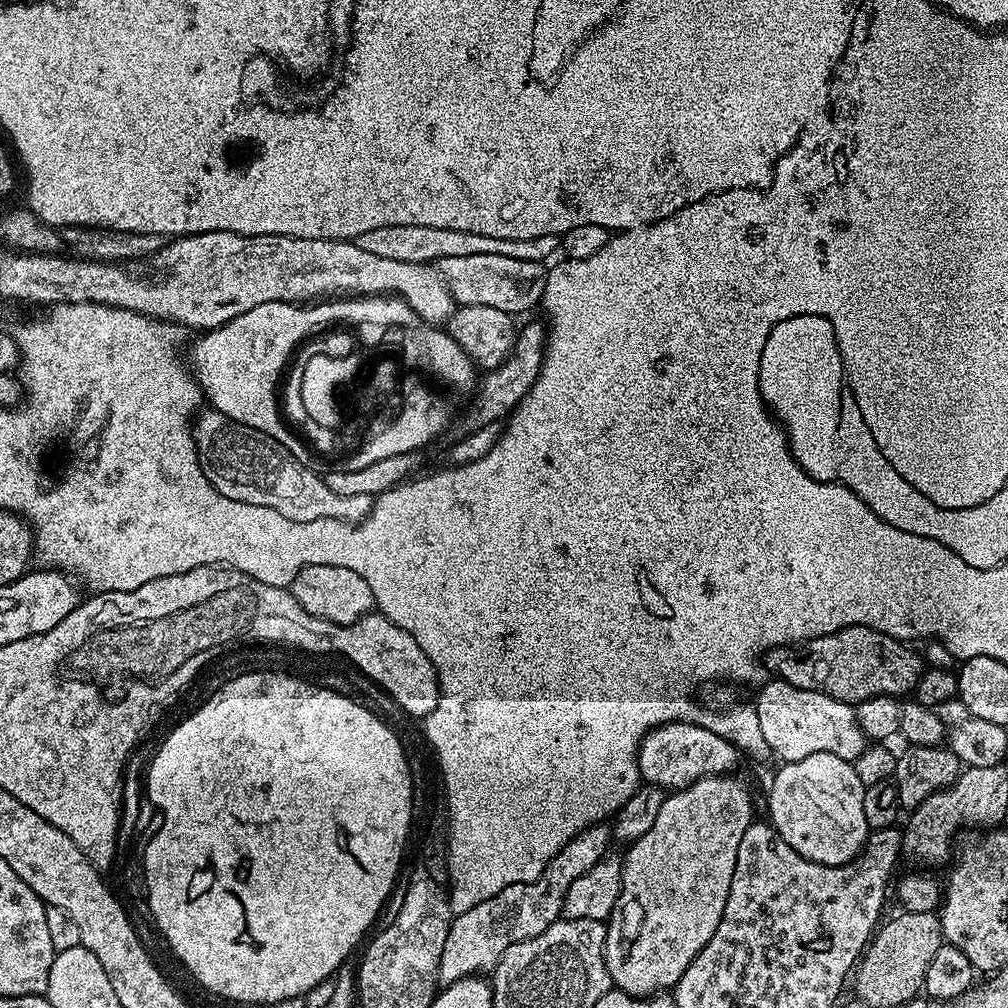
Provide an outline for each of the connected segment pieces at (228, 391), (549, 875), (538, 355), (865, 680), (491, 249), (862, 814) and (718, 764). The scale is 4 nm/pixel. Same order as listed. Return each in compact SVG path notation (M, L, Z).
M332 298L327 302L312 302L305 306L300 302L275 300L246 314L238 314L230 322L205 331L204 336L192 348L191 371L203 399L208 400L215 411L226 414L234 422L242 422L270 438L280 440L278 421L271 405L271 385L279 381L278 370L284 364L283 356L289 356L292 345L304 330L315 329L316 324L328 319L347 319L349 324L361 328L368 319L351 316L344 308L344 298Z
M607 823L592 824L586 831L580 832L570 842L566 842L566 846L558 850L554 858L550 858L546 870L542 870L542 874L531 884L511 884L506 886L506 890L494 894L494 898L486 898L486 902L478 902L478 906L470 906L470 910L455 913L451 917L453 920L448 933L442 937L439 983L445 986L467 976L483 973L485 971L483 968L495 969L496 963L502 958L502 954L506 954L510 946L542 934L553 922L561 919L566 894L570 894L570 886L574 886L575 880L582 878L586 870L590 870L596 863L604 859L609 851L608 842L612 842L613 838L612 829Z
M532 320L524 329L522 327L515 333L515 344L511 352L500 363L499 368L485 371L484 381L479 381L475 389L476 401L468 412L468 432L477 432L482 426L496 424L503 421L512 409L520 403L520 399L534 386L544 361L544 345L546 343L546 328L543 323Z
M852 624L848 628L838 630L834 634L819 636L806 640L802 644L771 648L764 653L762 664L772 671L777 680L785 680L790 686L798 686L802 690L814 690L818 694L826 694L830 698L838 698L850 705L861 704L866 698L875 696L894 696L904 698L913 691L920 681L920 673L926 665L919 651L911 652L907 643L895 640L893 636L882 634L878 630L866 627L865 624Z
M378 226L378 230L366 230L366 234L356 237L355 244L369 254L378 254L381 258L394 258L394 262L414 262L415 264L435 265L442 258L463 258L469 254L502 254L517 260L528 260L543 263L561 247L561 237L543 235L530 239L489 238L486 234L470 234L470 230L446 230L442 226Z
M810 754L810 758L802 758L802 762L781 763L779 767L768 792L767 819L776 833L810 862L838 866L855 860L868 841L870 831L866 810L862 810L866 785L858 778L855 763L838 758L838 754Z
M673 722L658 726L644 735L636 755L636 761L640 767L641 781L645 785L665 790L679 790L688 788L694 782L707 776L722 776L731 773L735 769L732 767L739 762L740 756L742 757L741 749L735 748L730 741L722 738L714 730L706 730L700 724Z

